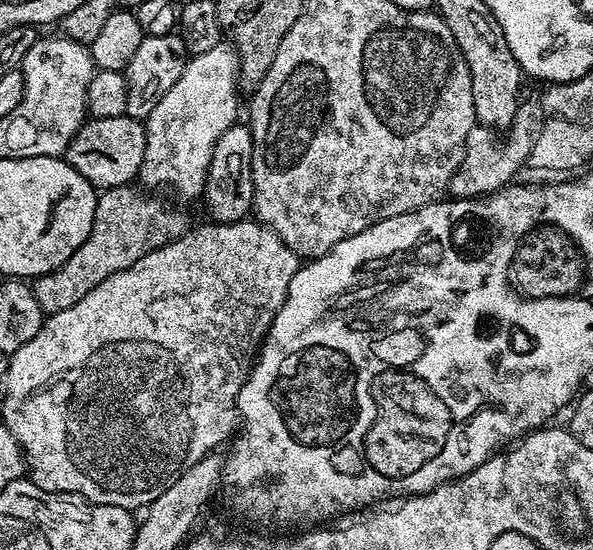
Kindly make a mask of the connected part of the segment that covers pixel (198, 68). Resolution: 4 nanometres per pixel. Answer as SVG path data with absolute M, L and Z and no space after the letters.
M220 42L212 46L212 50L204 50L204 54L190 56L186 68L180 74L176 86L156 102L156 110L144 121L146 125L146 145L144 146L144 162L138 171L138 180L147 189L171 188L178 196L186 200L194 200L203 195L206 187L206 175L212 162L212 150L224 134L239 119L238 116L238 51L229 42Z

